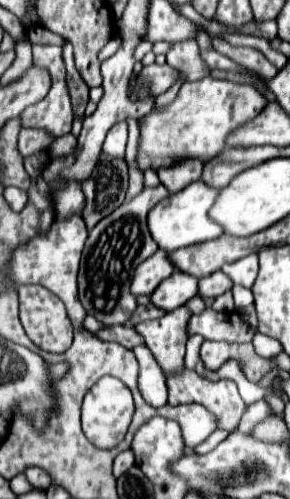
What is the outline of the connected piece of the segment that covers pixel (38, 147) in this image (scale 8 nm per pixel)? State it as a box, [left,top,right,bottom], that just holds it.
[19,127,53,157]

